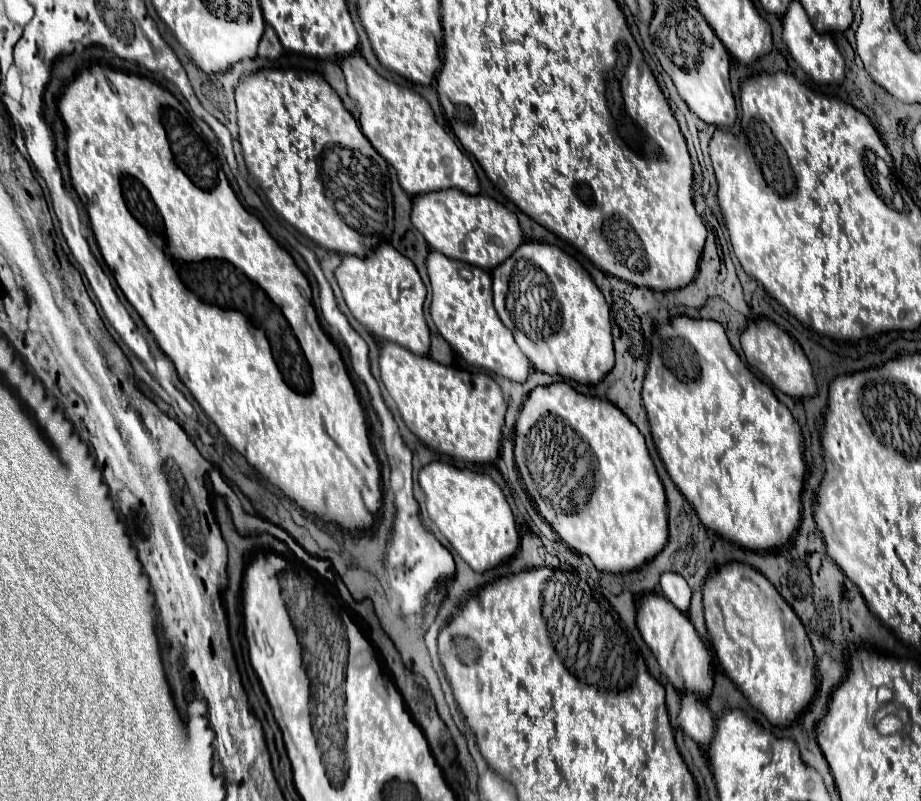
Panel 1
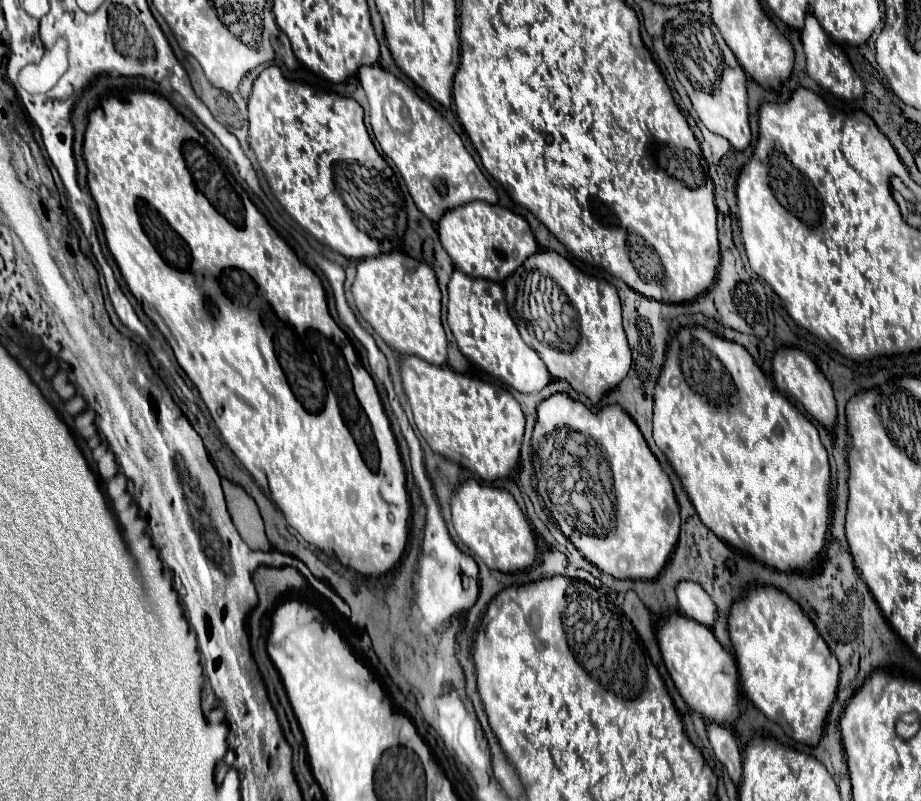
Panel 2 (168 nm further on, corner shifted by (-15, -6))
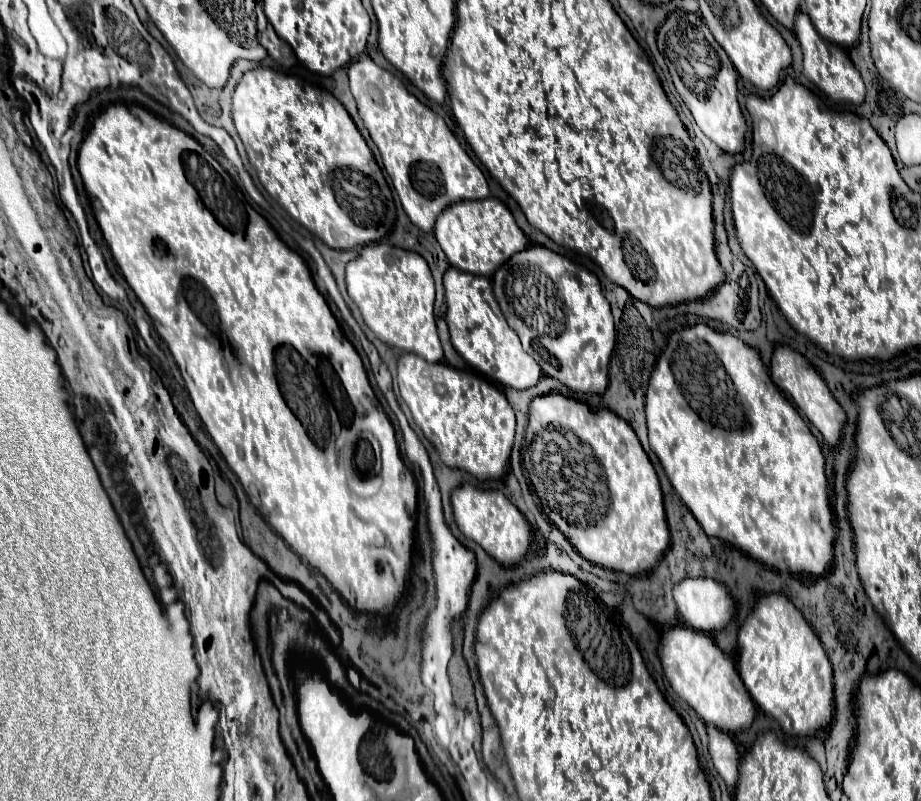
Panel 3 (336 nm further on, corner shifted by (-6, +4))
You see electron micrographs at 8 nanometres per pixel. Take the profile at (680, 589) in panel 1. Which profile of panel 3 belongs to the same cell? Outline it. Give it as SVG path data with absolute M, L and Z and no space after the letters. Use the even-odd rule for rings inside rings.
M687 577L675 585L673 593L675 593L675 601L683 623L695 631L703 631L703 633L721 631L727 627L727 623L737 611L737 603L731 597L729 587L711 577Z

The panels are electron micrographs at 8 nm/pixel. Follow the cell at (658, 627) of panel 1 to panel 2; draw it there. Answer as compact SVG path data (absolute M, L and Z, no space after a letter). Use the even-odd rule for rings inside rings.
M672 613L660 623L656 639L666 669L690 709L700 713L704 719L722 725L732 723L738 717L738 669L734 657L716 641L712 629L688 619L686 615Z

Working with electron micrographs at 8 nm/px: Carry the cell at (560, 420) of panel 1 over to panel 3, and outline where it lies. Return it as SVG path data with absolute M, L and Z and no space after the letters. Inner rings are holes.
M561 393L535 397L529 405L529 425L523 445L523 467L529 473L537 505L543 515L573 543L573 547L591 563L621 571L627 575L641 575L649 571L669 547L669 527L665 521L663 493L657 473L643 451L635 431L609 409L591 411ZM551 433L567 433L567 475L563 475L563 453Z

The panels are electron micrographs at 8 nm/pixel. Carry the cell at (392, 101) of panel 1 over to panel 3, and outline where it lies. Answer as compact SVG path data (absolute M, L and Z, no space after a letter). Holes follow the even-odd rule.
M365 53L349 63L347 73L359 115L381 153L383 167L393 181L403 211L415 227L433 231L437 217L449 205L463 199L485 199L489 195L481 169L469 159L445 121L417 101L417 97L405 89L401 79L375 65Z

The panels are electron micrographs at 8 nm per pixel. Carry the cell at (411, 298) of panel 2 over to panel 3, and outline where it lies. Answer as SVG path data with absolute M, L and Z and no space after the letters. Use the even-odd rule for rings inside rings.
M383 243L365 245L357 259L347 263L347 291L357 303L365 325L383 343L415 353L429 363L443 361L443 349L435 325L435 285L427 261L399 247Z

